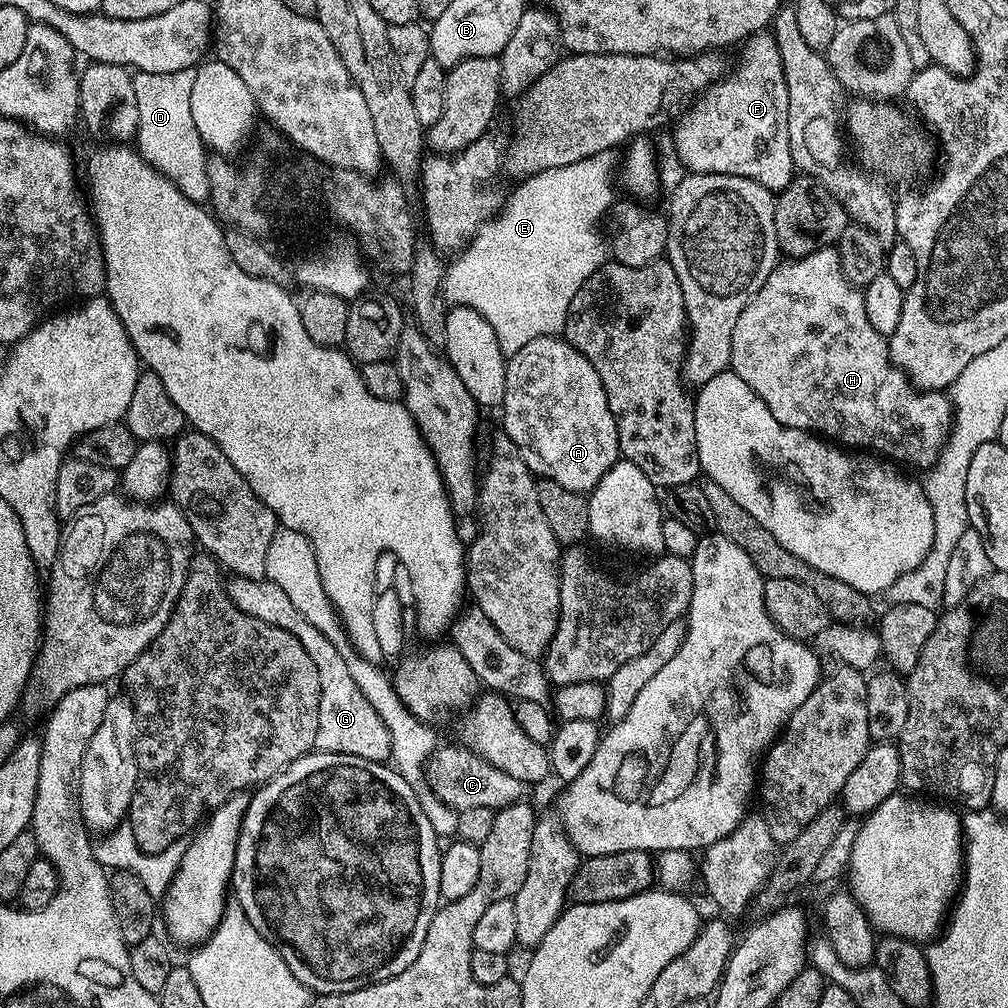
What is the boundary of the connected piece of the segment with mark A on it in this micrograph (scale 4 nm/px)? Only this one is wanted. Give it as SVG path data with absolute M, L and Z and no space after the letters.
M560 336L534 338L534 342L526 342L526 346L522 346L522 350L518 350L518 354L507 357L506 390L504 391L502 411L504 411L502 430L514 442L514 446L518 446L518 454L522 454L522 462L526 462L526 466L532 471L533 476L558 482L558 486L566 486L566 490L574 490L585 494L591 493L598 481L616 465L617 460L621 459L618 426L616 425L614 414L610 410L610 402L606 398L606 390L602 386L602 378L598 378L598 370L594 370L594 366L590 366L588 359L573 344L569 344L567 340Z

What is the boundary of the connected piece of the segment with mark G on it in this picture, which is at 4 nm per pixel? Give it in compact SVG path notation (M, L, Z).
M241 576L229 579L226 587L228 597L246 614L258 618L267 624L278 626L278 630L286 630L286 634L294 634L298 642L302 642L302 650L310 654L310 662L318 666L318 682L320 683L320 701L318 702L318 734L315 751L330 754L354 754L354 758L387 761L392 755L390 746L390 730L386 730L386 722L378 718L378 710L366 702L362 690L354 682L354 677L347 668L347 655L336 645L331 636L322 634L306 617L290 602L286 592L274 586L267 578L263 580L247 580Z

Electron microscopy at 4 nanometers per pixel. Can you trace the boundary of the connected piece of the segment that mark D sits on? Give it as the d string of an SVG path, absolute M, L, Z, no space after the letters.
M196 68L177 73L154 74L137 71L132 77L134 98L138 98L138 130L135 147L152 168L157 168L186 198L203 205L209 199L212 187L208 177L209 153L194 126L190 114L190 90L194 86Z

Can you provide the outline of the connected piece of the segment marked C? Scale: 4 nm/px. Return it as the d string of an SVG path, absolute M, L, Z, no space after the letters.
M464 744L446 747L443 745L436 749L425 765L425 780L435 796L457 812L475 807L485 807L497 812L508 805L521 803L527 797L527 792L530 792L528 784L511 777L504 770L499 770Z

